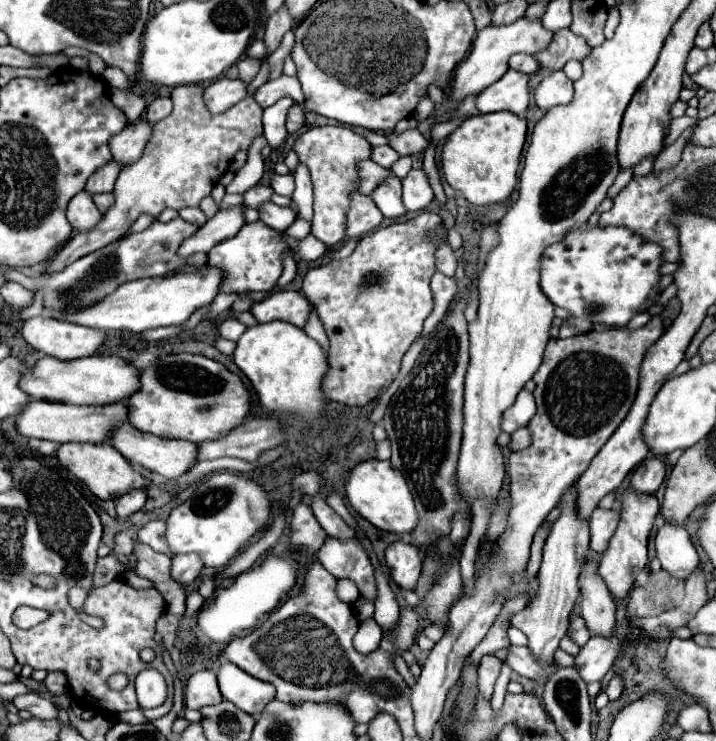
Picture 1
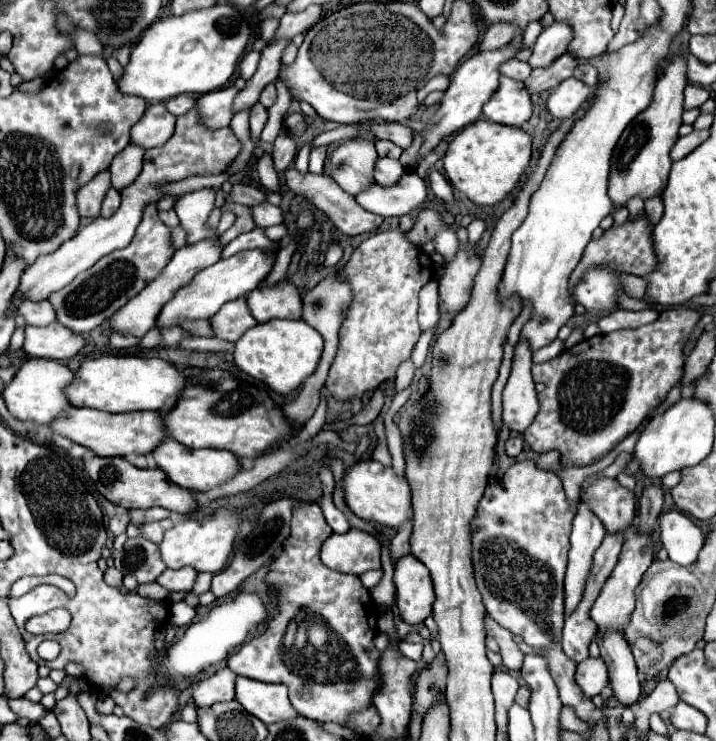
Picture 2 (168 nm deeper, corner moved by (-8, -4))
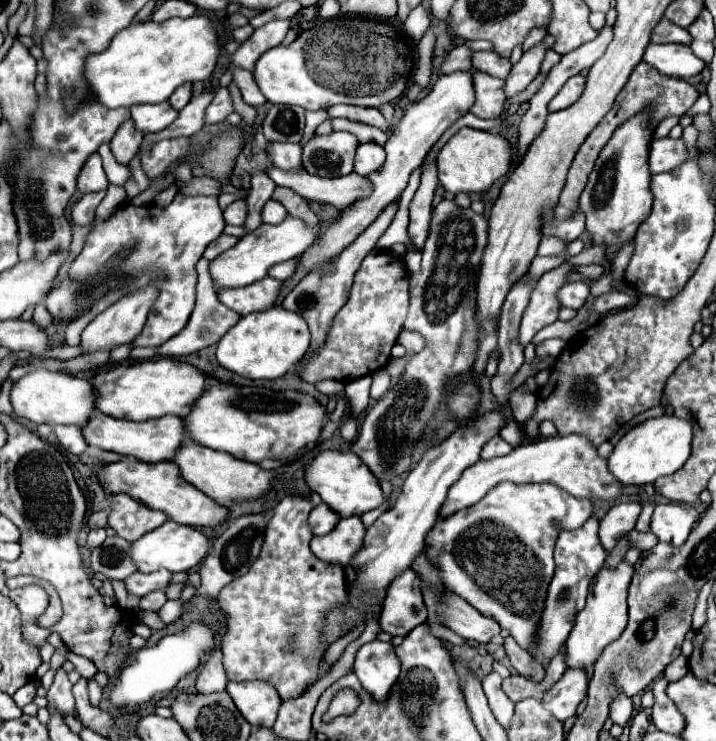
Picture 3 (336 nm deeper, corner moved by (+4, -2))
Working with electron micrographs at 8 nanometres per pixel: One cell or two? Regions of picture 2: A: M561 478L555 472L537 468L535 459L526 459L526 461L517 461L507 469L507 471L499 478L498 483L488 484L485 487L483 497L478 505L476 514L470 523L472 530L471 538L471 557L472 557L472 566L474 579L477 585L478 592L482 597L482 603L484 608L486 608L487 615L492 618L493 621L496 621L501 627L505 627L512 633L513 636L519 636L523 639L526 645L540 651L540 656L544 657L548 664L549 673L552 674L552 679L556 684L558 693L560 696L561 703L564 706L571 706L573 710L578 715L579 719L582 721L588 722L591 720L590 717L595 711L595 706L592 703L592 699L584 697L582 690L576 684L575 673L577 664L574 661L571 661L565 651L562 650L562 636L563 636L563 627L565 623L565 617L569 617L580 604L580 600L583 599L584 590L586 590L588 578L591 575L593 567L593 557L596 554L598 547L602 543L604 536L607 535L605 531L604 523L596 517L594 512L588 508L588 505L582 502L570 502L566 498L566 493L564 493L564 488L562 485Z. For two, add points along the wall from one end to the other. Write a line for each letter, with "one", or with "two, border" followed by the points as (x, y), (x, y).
A: two, border (579, 502), (572, 519), (568, 537), (570, 546), (563, 580), (565, 616)

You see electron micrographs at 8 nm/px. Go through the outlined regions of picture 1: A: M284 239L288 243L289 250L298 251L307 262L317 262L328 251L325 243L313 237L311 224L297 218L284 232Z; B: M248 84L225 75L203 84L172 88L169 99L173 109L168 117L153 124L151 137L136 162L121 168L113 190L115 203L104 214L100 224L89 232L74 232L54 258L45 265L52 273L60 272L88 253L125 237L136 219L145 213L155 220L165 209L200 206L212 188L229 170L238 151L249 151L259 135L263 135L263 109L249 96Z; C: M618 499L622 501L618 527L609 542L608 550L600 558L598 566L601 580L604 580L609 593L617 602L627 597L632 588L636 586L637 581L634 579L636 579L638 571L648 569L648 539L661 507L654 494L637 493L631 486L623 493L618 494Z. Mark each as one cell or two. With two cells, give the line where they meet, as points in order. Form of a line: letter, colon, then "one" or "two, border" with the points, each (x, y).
A: two, border (311, 232), (298, 241), (284, 234)
B: two, border (205, 85), (202, 91), (203, 101), (205, 106), (215, 113), (248, 96)
C: one

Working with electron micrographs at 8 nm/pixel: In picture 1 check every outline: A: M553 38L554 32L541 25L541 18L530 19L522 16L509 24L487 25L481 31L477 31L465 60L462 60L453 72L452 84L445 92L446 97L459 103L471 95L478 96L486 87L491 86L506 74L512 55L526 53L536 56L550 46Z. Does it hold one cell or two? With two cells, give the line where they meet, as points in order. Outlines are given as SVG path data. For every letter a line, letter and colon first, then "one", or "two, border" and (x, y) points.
A: one

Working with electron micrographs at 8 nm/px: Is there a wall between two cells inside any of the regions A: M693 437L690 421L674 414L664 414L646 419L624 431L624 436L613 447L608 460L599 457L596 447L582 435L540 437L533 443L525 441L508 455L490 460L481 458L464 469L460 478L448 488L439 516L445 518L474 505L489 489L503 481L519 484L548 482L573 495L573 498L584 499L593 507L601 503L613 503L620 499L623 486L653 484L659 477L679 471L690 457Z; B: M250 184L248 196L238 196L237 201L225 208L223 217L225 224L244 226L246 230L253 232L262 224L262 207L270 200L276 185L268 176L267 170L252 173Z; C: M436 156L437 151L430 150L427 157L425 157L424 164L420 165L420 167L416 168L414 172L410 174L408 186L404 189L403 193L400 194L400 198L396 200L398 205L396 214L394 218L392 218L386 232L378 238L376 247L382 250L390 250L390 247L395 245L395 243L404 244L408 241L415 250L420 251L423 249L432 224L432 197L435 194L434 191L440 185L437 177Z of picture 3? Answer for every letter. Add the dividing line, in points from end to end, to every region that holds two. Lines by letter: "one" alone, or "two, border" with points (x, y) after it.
A: two, border (607, 460), (607, 469), (622, 486)
B: two, border (245, 197), (247, 217), (243, 222), (244, 225)
C: two, border (424, 164), (420, 175), (420, 182), (408, 205), (406, 232), (409, 241)

